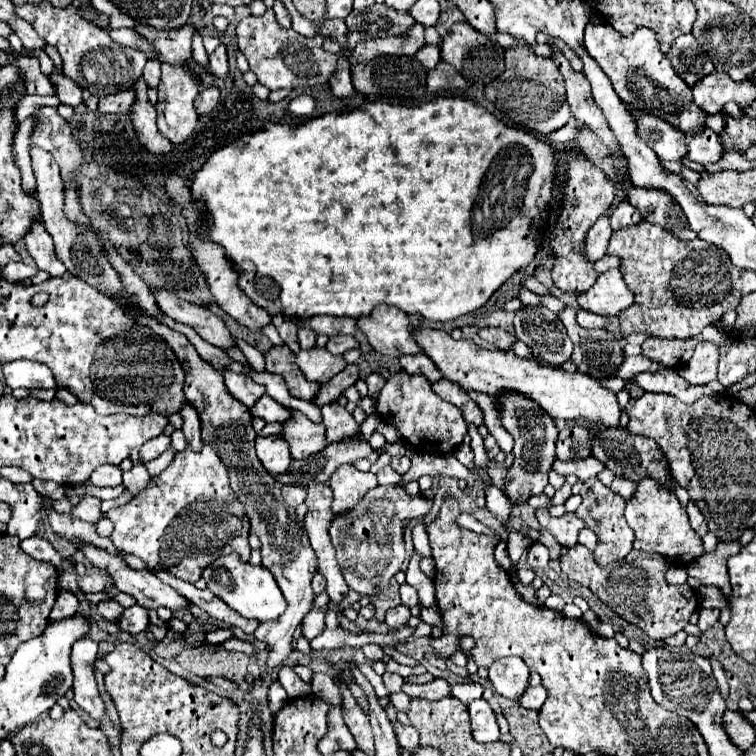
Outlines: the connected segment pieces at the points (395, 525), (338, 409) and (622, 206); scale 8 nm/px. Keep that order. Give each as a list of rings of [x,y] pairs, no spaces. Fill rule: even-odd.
[[[401,485],[375,487],[359,507],[351,509],[343,517],[335,517],[329,527],[333,547],[337,549],[337,563],[347,585],[363,597],[375,597],[389,587],[391,577],[401,569],[405,559],[403,547],[403,519],[425,517],[431,513],[431,503],[423,495],[407,495]]]
[[[329,403],[321,407],[323,425],[327,427],[327,441],[341,443],[345,439],[355,439],[359,433],[359,423],[353,415],[339,403]]]
[[[621,201],[617,205],[617,209],[613,211],[613,215],[611,215],[611,227],[613,229],[635,225],[639,221],[641,221],[641,215],[639,215],[639,211],[629,201]]]

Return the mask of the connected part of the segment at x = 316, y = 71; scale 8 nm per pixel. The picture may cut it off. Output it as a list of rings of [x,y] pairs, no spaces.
[[[267,11],[263,17],[245,17],[237,23],[237,47],[239,51],[247,57],[251,71],[257,75],[259,83],[265,85],[269,91],[275,89],[309,89],[309,87],[319,87],[325,85],[329,81],[329,77],[335,71],[335,63],[339,59],[339,55],[327,53],[323,49],[323,39],[331,37],[335,41],[343,41],[343,49],[345,49],[345,35],[347,35],[347,27],[343,19],[331,19],[325,21],[321,27],[321,33],[317,33],[315,37],[303,37],[299,33],[295,33],[293,29],[283,29],[279,27],[275,13]]]

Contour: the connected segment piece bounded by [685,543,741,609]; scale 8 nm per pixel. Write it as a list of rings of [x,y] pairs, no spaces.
[[[723,543],[723,545],[717,545],[717,549],[713,553],[703,553],[695,561],[685,565],[687,575],[699,579],[701,585],[705,585],[705,587],[717,587],[723,593],[723,597],[727,601],[727,609],[729,609],[731,585],[729,585],[725,561],[731,555],[737,555],[739,551],[741,551],[739,543]]]

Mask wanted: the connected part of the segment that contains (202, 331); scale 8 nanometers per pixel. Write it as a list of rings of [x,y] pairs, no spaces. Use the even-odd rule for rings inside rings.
[[[155,291],[155,301],[165,315],[169,315],[171,319],[175,319],[179,323],[193,327],[207,343],[211,343],[219,349],[237,347],[235,339],[231,337],[225,323],[209,309],[203,309],[195,303],[187,303],[169,291]]]

